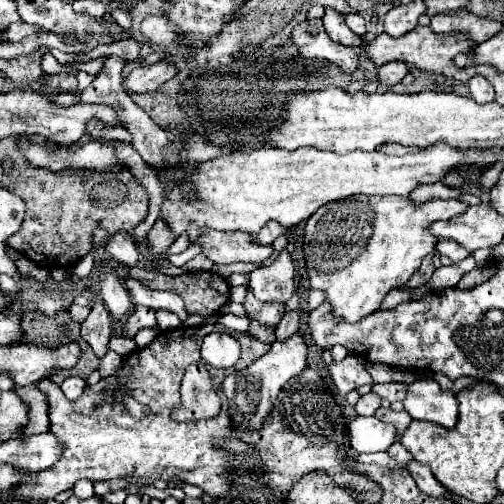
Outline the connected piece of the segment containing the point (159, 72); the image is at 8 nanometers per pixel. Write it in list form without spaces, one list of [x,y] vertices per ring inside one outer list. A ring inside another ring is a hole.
[[[156,62],[156,64],[146,66],[146,68],[134,68],[132,74],[128,74],[128,78],[124,80],[122,88],[126,92],[146,94],[146,92],[156,90],[160,84],[164,84],[166,80],[170,80],[174,74],[176,74],[174,64]]]

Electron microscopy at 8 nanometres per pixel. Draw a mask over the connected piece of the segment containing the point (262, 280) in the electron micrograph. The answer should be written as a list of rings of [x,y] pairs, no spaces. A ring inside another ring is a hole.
[[[282,250],[276,262],[252,270],[248,274],[248,284],[258,300],[288,302],[294,292],[292,278],[294,278],[294,262],[288,250]]]

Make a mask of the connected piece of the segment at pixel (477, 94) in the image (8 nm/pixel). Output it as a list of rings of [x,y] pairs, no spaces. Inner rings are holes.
[[[474,76],[474,78],[468,82],[468,86],[470,86],[470,94],[472,94],[474,100],[484,102],[484,104],[494,102],[494,88],[488,84],[486,78]]]

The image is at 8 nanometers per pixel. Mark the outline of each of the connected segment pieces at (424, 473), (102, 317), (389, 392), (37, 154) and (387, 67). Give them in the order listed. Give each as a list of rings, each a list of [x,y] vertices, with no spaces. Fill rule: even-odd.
[[[410,460],[410,462],[406,464],[406,470],[414,476],[418,488],[420,488],[424,494],[432,494],[432,496],[436,496],[436,498],[450,500],[450,492],[434,478],[434,474],[430,472],[428,466],[418,464],[416,460]]]
[[[98,296],[92,298],[92,310],[88,318],[82,322],[80,336],[90,344],[96,356],[104,356],[108,350],[108,340],[112,336],[112,322],[106,306],[102,306],[102,300]]]
[[[398,382],[374,384],[372,386],[372,394],[380,396],[386,402],[396,402],[396,400],[402,400],[406,396],[406,384],[398,384]]]
[[[22,140],[20,150],[24,152],[26,160],[32,166],[42,166],[48,170],[64,170],[64,168],[88,168],[88,170],[122,170],[126,168],[126,164],[122,164],[114,150],[106,144],[98,144],[98,142],[88,142],[80,148],[62,148],[56,146],[52,152],[46,150],[40,144],[30,144],[26,140]]]
[[[390,62],[390,64],[384,64],[378,68],[378,78],[382,84],[392,86],[392,84],[398,84],[408,74],[408,70],[410,68],[404,62]]]

